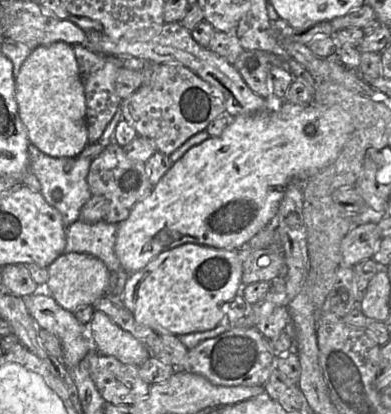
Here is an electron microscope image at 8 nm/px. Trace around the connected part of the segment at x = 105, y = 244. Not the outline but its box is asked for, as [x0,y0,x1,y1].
[64,219,129,300]

